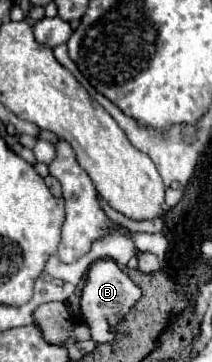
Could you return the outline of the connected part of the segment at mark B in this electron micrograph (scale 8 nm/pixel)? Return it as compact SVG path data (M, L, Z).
M99 260L91 266L87 282L83 286L83 296L81 296L81 318L95 342L109 342L109 322L121 314L121 310L129 310L133 302L141 296L141 290L133 286L133 280L119 270L119 266L113 260Z

